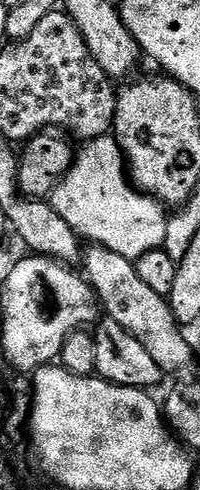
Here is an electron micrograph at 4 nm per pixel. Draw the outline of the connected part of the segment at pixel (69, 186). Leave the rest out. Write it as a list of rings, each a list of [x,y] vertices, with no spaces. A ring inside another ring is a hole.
[[[107,134],[98,139],[88,140],[82,147],[85,148],[76,152],[68,173],[61,178],[53,191],[51,202],[55,213],[59,213],[59,217],[63,217],[63,221],[67,221],[67,225],[71,225],[71,229],[75,229],[75,233],[81,236],[82,240],[106,247],[132,261],[139,260],[149,251],[164,248],[168,225],[166,208],[150,195],[142,195],[133,186],[127,174],[125,155],[121,152],[117,140],[112,134]]]

